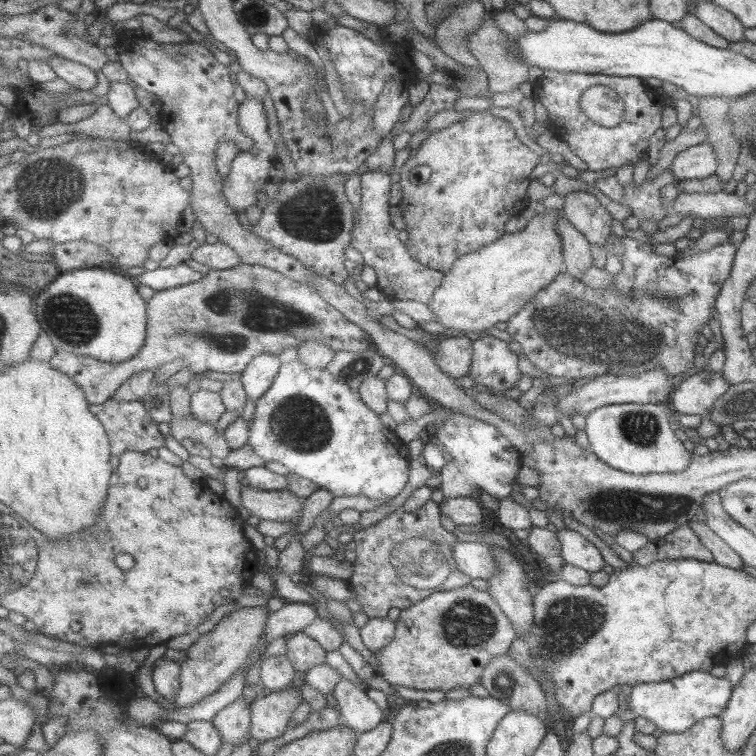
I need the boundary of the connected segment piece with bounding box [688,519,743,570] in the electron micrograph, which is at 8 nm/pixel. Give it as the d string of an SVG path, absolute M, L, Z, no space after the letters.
M689 520L689 527L697 534L704 546L707 546L714 557L714 562L735 568L742 569L743 560L741 556L726 544L707 524L705 521Z

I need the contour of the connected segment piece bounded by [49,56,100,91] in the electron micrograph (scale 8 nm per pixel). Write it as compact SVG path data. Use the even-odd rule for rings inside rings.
M60 56L50 58L49 61L59 76L74 89L94 90L100 84L100 78L96 74L97 70L84 63Z

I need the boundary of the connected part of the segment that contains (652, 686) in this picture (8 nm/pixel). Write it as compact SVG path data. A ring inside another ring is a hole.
M709 671L685 672L682 676L677 676L672 680L637 684L629 694L628 706L630 710L633 710L639 717L647 718L663 732L681 733L688 730L694 723L706 717L720 716L726 708L728 700L730 700L732 691L733 685L727 676L716 677L710 674Z

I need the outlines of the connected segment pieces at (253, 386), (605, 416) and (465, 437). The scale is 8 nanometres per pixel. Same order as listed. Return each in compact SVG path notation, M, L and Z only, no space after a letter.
M264 353L258 356L258 359L249 366L241 378L246 384L249 399L262 401L262 398L274 387L282 368L280 355Z
M615 403L596 408L586 417L586 436L591 451L602 462L611 468L634 474L666 474L668 472L682 472L690 464L693 453L688 452L684 442L676 437L675 430L670 427L668 412L669 403Z
M462 413L448 420L446 426L440 426L436 435L446 446L450 456L453 456L453 461L438 472L443 480L440 488L444 497L470 497L480 500L483 492L486 492L505 499L513 493L516 474L521 471L520 451L498 427Z

